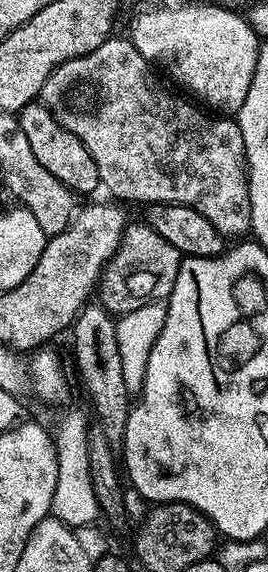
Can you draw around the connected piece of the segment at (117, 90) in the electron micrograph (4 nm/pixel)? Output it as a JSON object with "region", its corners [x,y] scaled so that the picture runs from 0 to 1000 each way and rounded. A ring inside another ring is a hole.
{"region":[[[418,61],[384,79],[358,82],[358,89],[343,89],[328,96],[299,96],[254,110],[209,117],[209,124],[194,124],[194,131],[179,131],[179,138],[164,145],[149,164],[149,182],[201,203],[209,215],[224,215],[224,222],[239,222],[284,243],[299,243],[299,250],[313,250],[328,271],[343,271],[343,278],[358,278],[358,299],[366,301],[377,329],[384,332],[399,330],[425,343],[414,346],[437,348],[455,355],[474,355],[470,351],[545,351],[541,355],[582,358],[716,362],[731,369],[746,369],[746,376],[761,376],[761,383],[776,383],[776,390],[791,390],[791,397],[806,397],[806,404],[821,404],[832,414],[847,418],[869,418],[869,414],[888,414],[873,418],[914,416],[937,406],[933,311],[918,308],[918,259],[910,257],[910,243],[884,210],[862,208],[843,201],[787,201],[780,196],[743,189],[735,182],[724,182],[728,185],[705,184],[690,177],[690,173],[698,175],[690,168],[679,168],[683,171],[646,170],[575,136],[578,122],[567,119],[563,108],[545,107],[537,96],[522,96],[522,89],[507,89],[496,72],[466,63],[455,63],[459,66],[440,63]]]}

